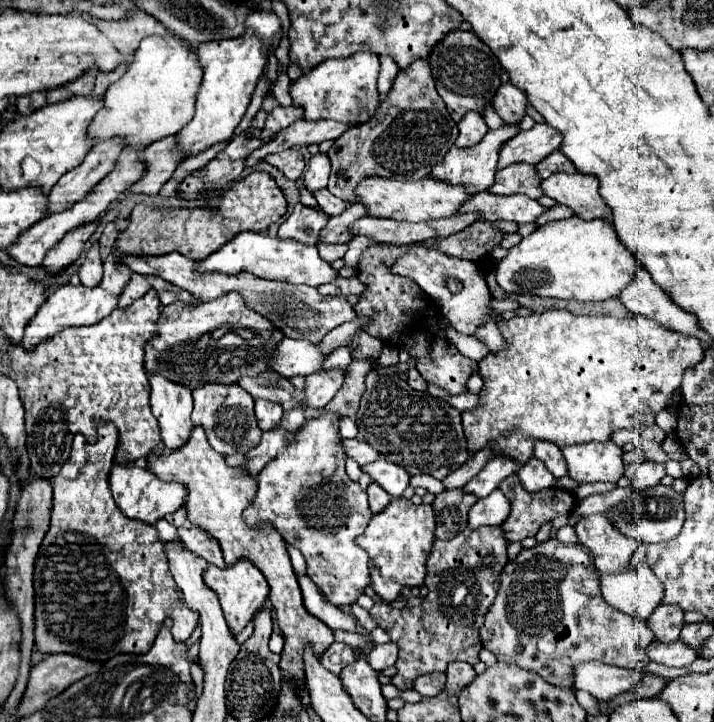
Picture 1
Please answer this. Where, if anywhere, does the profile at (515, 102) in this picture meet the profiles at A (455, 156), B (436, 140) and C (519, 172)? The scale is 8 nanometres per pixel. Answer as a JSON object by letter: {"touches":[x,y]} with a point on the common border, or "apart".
{"A":{"touches":[512,124]},"B":"apart","C":"apart"}

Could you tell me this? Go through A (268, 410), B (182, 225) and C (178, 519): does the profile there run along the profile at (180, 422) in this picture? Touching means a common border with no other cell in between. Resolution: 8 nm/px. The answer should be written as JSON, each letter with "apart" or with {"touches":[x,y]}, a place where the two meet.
{"A":"apart","B":"apart","C":"apart"}

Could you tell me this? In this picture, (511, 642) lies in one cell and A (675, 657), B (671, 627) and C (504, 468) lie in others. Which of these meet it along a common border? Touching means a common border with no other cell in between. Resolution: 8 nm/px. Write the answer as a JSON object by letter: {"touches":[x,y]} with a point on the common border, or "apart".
{"A":{"touches":[646,649]},"B":{"touches":[650,630]},"C":"apart"}

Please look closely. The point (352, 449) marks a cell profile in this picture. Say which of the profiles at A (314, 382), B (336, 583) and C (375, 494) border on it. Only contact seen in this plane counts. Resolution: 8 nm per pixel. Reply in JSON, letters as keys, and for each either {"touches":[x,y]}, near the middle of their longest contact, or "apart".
{"A":"apart","B":{"touches":[343,448]},"C":"apart"}

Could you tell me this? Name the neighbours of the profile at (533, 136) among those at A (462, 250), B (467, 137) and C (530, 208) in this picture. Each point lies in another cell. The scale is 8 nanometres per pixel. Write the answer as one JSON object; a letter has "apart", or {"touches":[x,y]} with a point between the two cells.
{"A":"apart","B":"apart","C":"apart"}

